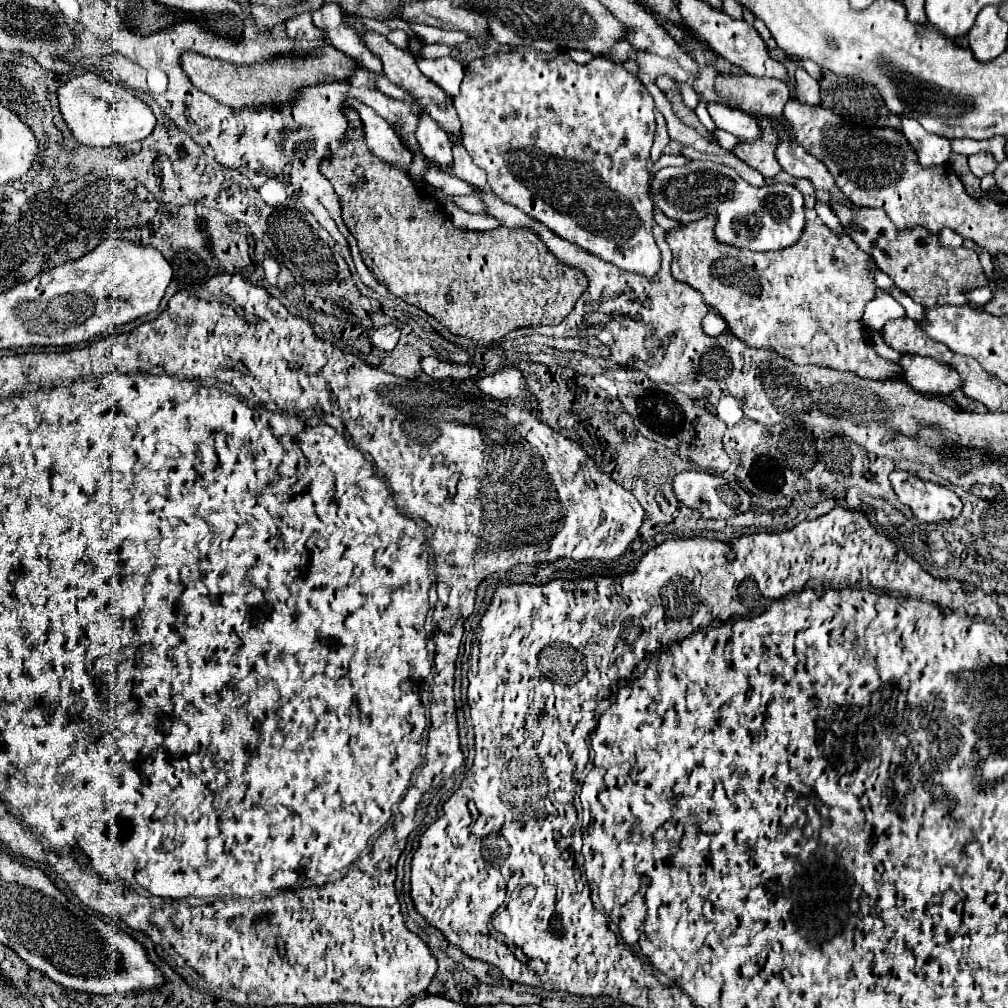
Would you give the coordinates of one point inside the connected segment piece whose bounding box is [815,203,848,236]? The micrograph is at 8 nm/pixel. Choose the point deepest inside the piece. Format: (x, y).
(823, 211)

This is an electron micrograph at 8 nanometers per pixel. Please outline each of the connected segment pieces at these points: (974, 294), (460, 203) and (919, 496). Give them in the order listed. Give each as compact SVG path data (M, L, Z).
M986 287L975 288L968 293L970 302L983 307L990 299L993 299L994 294Z
M452 196L452 202L460 209L470 213L483 213L484 203L478 196Z
M892 471L888 479L900 503L904 503L922 523L952 521L962 513L962 501L946 487L920 481L906 471Z

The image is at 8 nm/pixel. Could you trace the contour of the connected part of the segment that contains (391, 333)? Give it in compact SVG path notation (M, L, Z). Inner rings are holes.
M394 325L380 327L368 335L370 343L382 351L392 351L398 345L398 337L400 337L400 331Z

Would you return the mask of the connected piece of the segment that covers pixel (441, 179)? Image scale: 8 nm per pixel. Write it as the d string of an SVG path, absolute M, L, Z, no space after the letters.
M428 169L424 173L424 181L436 189L442 191L444 195L470 195L474 191L474 187L462 179L458 179L456 175L448 175L448 173L440 173L438 169Z

